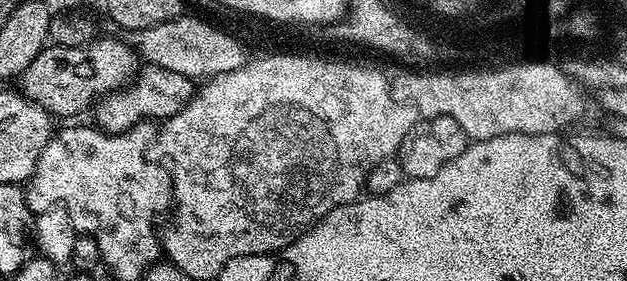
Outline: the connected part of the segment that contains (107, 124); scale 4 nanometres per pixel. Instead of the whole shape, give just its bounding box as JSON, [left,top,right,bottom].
[96,66,194,134]

